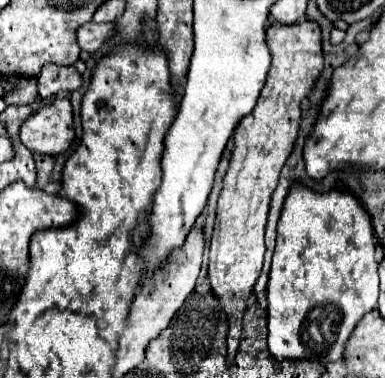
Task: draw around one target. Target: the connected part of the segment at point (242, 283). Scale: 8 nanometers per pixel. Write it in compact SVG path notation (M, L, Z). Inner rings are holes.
M316 21L296 25L272 23L266 31L272 53L272 65L266 85L258 97L256 107L248 113L234 131L234 149L224 189L218 199L218 215L210 241L208 277L214 295L218 295L222 309L230 317L228 333L228 359L234 359L240 333L242 315L248 305L248 295L254 289L264 261L264 225L270 209L272 193L278 185L280 171L292 153L300 129L300 103L314 89L320 73L324 71L322 59L322 31Z

